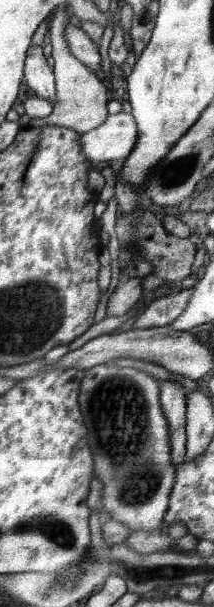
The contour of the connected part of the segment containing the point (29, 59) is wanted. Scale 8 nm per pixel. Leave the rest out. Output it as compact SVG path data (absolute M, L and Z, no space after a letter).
M31 44L27 48L24 65L24 82L29 89L35 91L35 95L49 100L55 107L57 89L55 89L55 77L53 69L49 67L47 58L43 54L42 44Z

